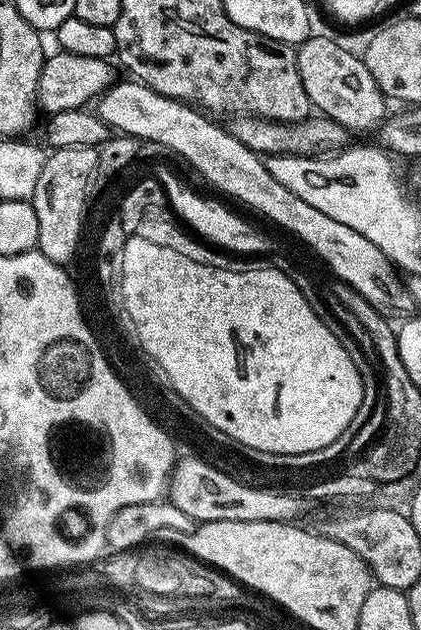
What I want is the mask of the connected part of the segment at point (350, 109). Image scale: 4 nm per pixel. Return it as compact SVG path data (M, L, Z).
M313 34L296 47L296 64L313 108L323 118L333 119L345 129L375 132L386 118L386 96L359 54L347 51L340 43Z

